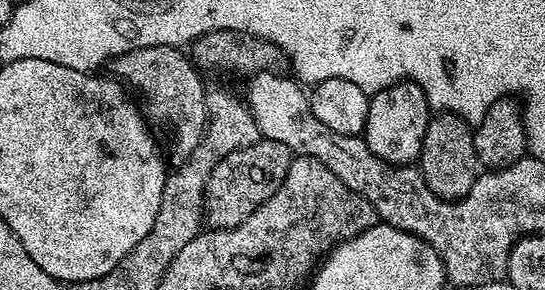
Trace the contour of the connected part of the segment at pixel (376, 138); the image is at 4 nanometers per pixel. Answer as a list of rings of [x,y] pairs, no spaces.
[[[396,82],[372,95],[367,108],[365,125],[365,143],[384,162],[391,166],[407,166],[418,161],[423,148],[424,130],[431,119],[431,107],[423,88],[410,82]]]

